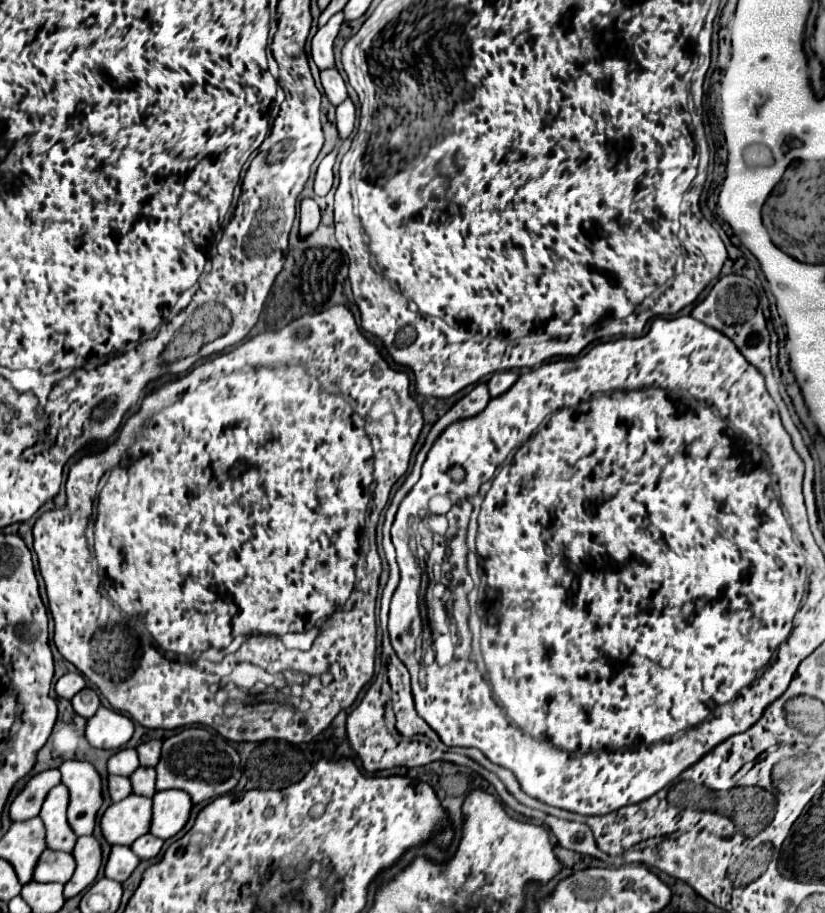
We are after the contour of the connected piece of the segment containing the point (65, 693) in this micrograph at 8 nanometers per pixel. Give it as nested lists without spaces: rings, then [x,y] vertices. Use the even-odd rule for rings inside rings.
[[[65,674],[55,684],[57,696],[67,698],[67,700],[71,700],[73,694],[77,694],[81,688],[85,688],[85,680],[83,680],[81,674]]]

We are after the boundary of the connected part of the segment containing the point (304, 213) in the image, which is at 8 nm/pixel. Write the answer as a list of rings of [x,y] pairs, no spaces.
[[[305,198],[305,200],[301,200],[301,208],[299,208],[299,234],[301,236],[309,236],[311,232],[315,232],[315,228],[319,226],[319,220],[321,220],[321,216],[319,216],[319,206],[315,204],[315,200],[309,200],[309,198]]]

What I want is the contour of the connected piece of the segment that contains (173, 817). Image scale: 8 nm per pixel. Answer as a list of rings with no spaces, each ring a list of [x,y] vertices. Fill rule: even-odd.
[[[163,790],[153,796],[153,818],[151,818],[151,834],[157,838],[175,836],[185,822],[189,820],[191,810],[189,794],[181,790]]]

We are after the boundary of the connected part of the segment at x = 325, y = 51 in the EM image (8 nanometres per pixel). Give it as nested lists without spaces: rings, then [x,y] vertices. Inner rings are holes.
[[[339,12],[339,14],[331,16],[331,20],[325,26],[321,26],[311,40],[311,56],[319,70],[335,68],[333,42],[335,42],[335,36],[337,36],[341,24],[343,24],[343,14]]]

